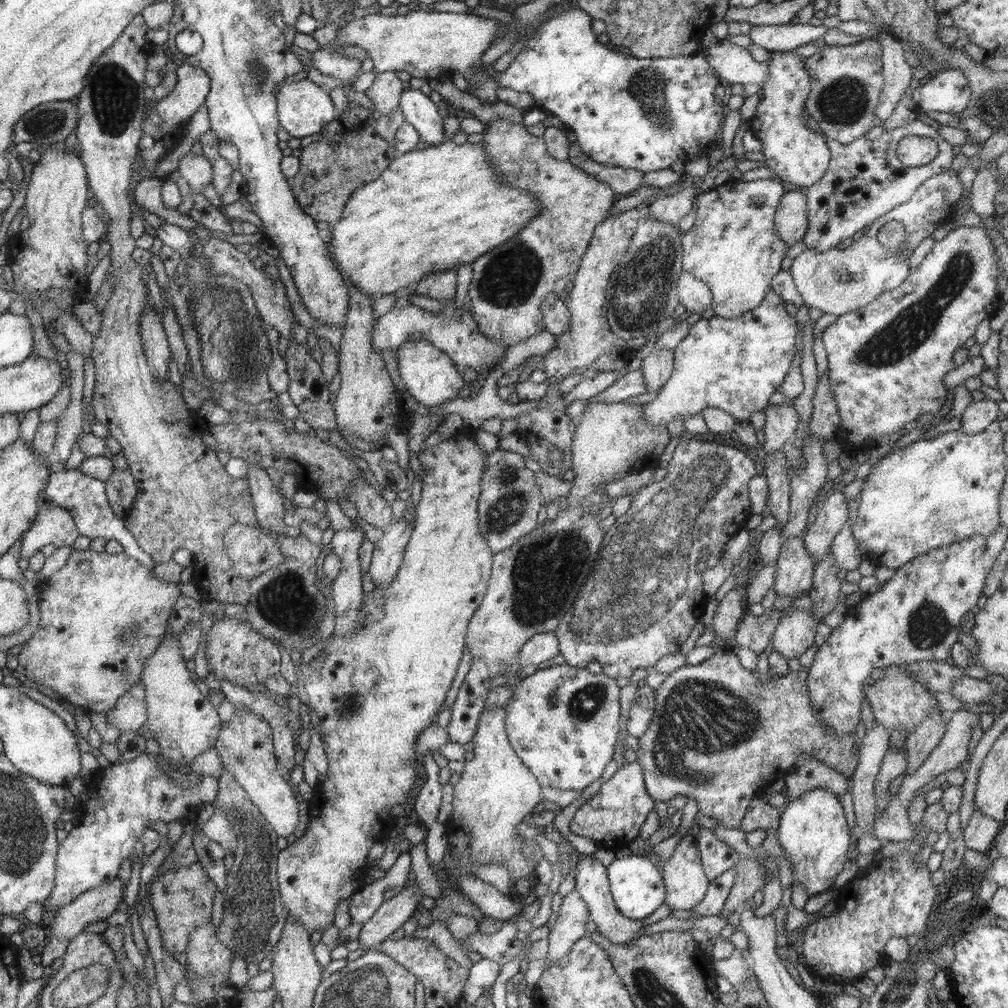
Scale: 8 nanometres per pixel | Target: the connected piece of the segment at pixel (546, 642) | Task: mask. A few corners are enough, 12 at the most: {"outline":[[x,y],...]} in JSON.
{"outline":[[555,631],[535,634],[519,652],[519,664],[538,666],[558,656]]}

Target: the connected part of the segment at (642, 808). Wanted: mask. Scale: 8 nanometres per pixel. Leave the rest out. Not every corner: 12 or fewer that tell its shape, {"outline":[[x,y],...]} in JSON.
{"outline":[[641,764],[621,766],[574,813],[572,838],[618,850],[654,808]]}

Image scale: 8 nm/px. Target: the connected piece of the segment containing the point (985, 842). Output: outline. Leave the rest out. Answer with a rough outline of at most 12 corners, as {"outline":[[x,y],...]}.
{"outline":[[974,810],[965,847],[987,854],[1002,825]]}

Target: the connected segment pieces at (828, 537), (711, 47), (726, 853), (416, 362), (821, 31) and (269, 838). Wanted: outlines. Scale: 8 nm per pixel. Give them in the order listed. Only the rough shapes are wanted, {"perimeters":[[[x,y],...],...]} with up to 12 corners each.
{"perimeters":[[[842,489],[818,508],[804,545],[816,563],[849,520]],[[728,38],[707,46],[706,61],[727,85],[760,86],[766,62]],[[710,829],[695,843],[710,882],[741,858]],[[428,340],[397,349],[398,372],[426,408],[465,386],[450,357]],[[781,24],[749,30],[769,52],[791,52],[823,38],[824,25]],[[224,767],[212,804],[241,843],[217,937],[247,964],[287,917],[279,836]]]}

